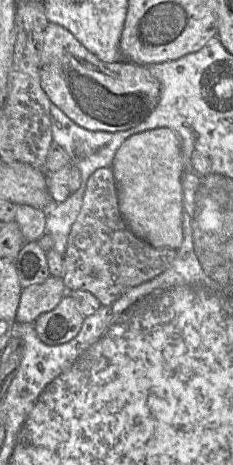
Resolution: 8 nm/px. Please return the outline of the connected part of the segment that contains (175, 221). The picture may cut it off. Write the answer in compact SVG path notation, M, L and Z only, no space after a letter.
M169 128L134 134L117 149L111 169L116 181L119 210L130 231L154 248L179 249L182 244L182 168L184 152L179 136Z

